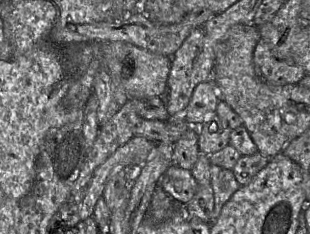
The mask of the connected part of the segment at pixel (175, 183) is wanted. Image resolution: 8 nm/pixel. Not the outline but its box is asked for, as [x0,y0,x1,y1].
[158,164,198,205]

